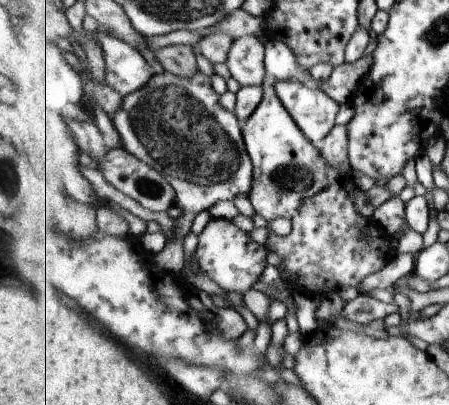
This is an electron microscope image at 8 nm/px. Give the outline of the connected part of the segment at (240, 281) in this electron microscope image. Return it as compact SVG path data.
M212 217L198 236L195 258L199 268L226 292L244 295L267 270L266 245L253 239L251 233L238 228L230 220Z

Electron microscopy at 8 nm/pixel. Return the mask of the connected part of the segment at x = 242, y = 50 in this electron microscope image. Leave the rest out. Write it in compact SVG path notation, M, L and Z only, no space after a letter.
M247 35L234 39L228 57L228 70L242 87L263 85L267 80L265 57L266 48L259 37Z

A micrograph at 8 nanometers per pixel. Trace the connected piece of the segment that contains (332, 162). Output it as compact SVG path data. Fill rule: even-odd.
M335 125L334 130L326 136L319 146L323 158L329 162L329 166L337 168L341 172L352 174L353 168L349 160L349 134L346 125Z

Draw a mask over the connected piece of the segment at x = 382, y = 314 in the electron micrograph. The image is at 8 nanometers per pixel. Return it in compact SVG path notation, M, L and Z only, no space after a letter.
M360 293L354 299L346 302L339 318L346 318L359 324L369 324L373 320L383 320L393 312L402 314L401 307L396 302L385 303Z

